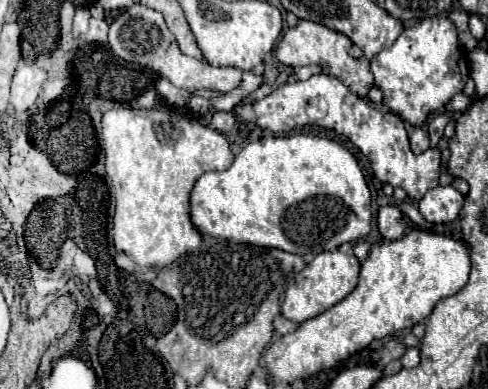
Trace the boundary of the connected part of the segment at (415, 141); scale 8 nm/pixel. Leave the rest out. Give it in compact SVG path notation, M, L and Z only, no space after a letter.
M417 127L413 133L411 133L411 149L415 155L421 155L423 151L429 149L429 133L425 127Z

